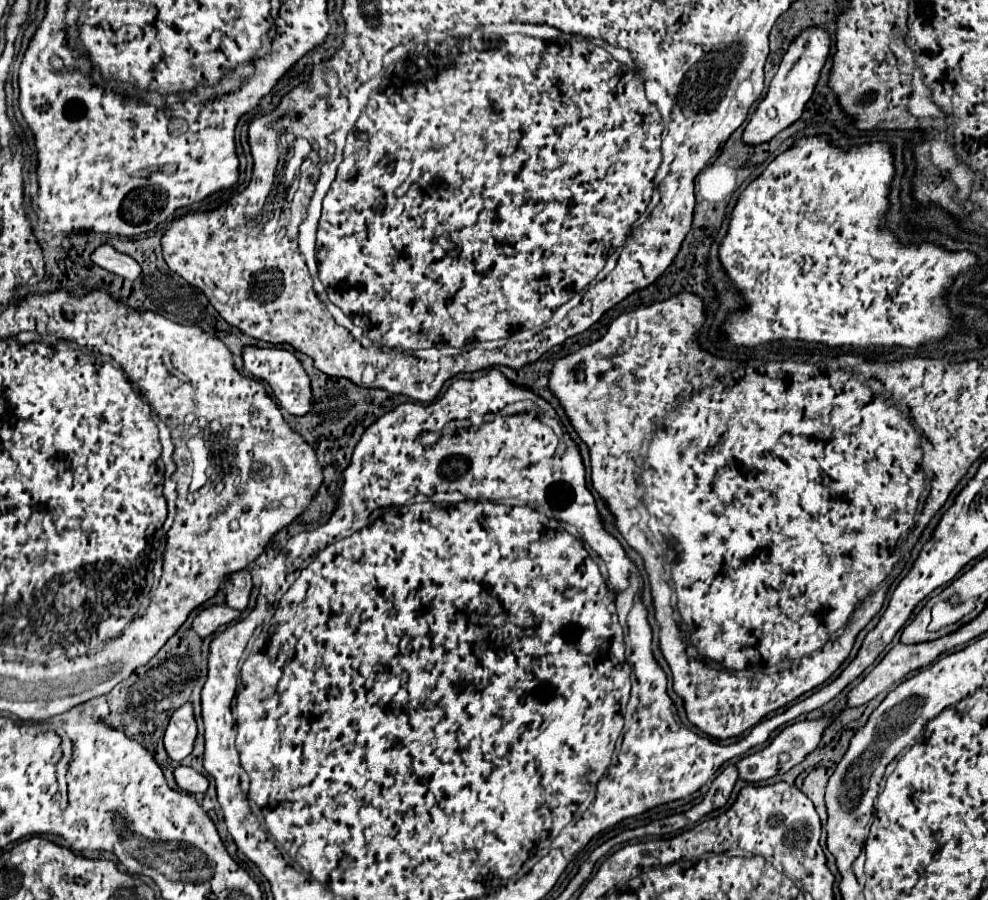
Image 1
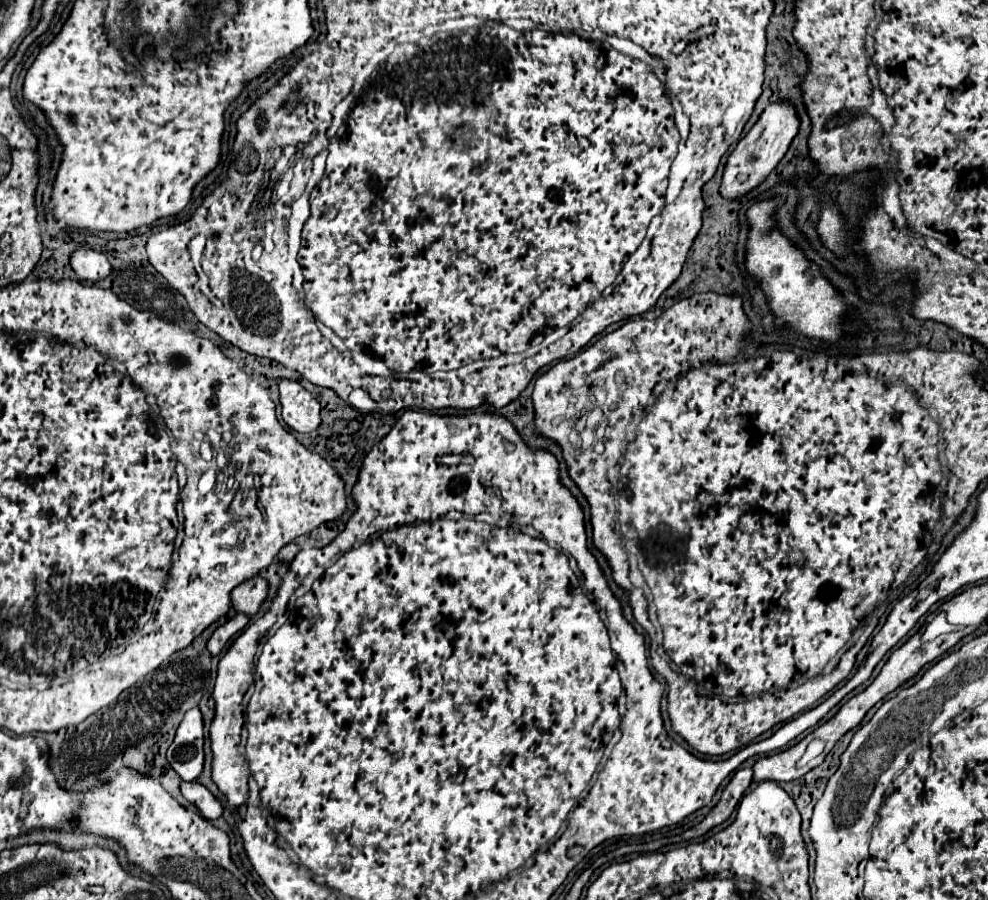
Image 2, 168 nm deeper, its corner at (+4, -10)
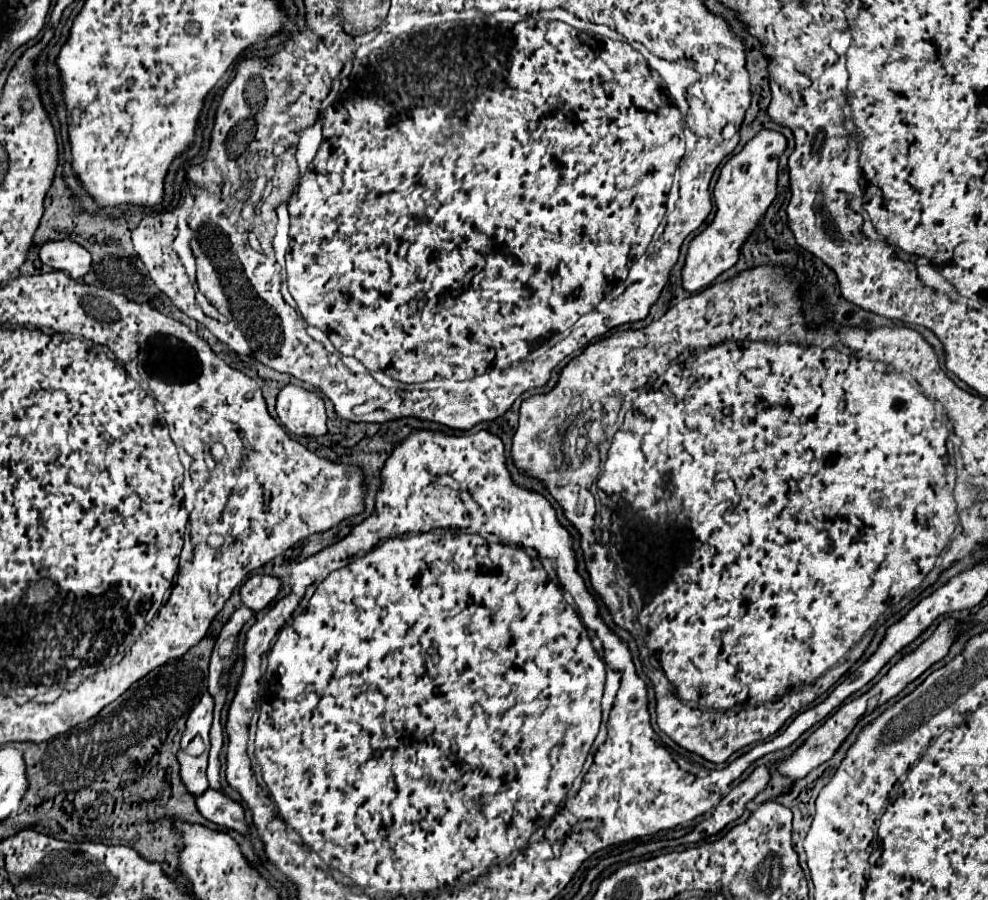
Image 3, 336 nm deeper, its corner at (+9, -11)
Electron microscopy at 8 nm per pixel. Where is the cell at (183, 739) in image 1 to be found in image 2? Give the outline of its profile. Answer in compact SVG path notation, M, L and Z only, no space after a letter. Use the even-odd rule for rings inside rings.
M195 707L185 713L177 727L175 739L167 749L169 765L183 781L195 781L203 771L203 721Z

